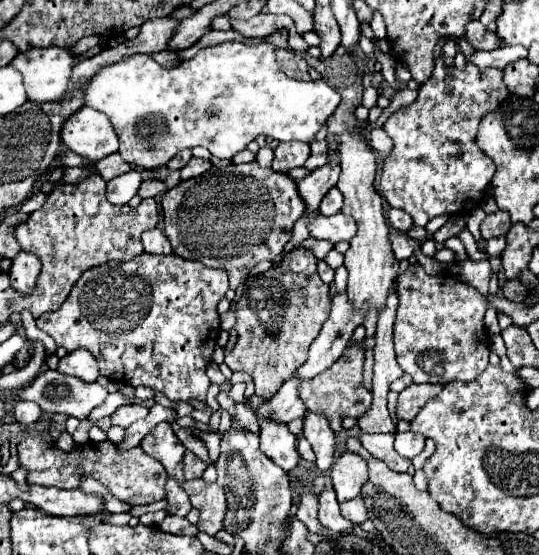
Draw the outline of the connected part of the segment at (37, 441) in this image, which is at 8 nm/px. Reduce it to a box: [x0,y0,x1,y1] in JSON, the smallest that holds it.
[18,432,168,506]

